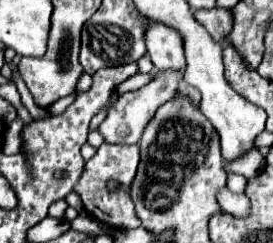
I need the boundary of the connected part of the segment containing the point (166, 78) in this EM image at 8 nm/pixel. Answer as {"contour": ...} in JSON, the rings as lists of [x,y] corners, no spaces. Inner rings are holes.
{"contour":[[[162,71],[152,83],[136,89],[136,91],[128,91],[128,93],[122,93],[114,103],[112,107],[108,109],[108,115],[106,119],[100,123],[98,131],[100,135],[104,137],[106,143],[114,143],[114,145],[134,145],[140,141],[142,137],[142,131],[146,129],[146,123],[150,123],[154,111],[158,111],[158,107],[166,101],[170,101],[176,93],[176,87],[178,87],[178,81],[182,79],[182,73],[176,73],[176,71]]]}

